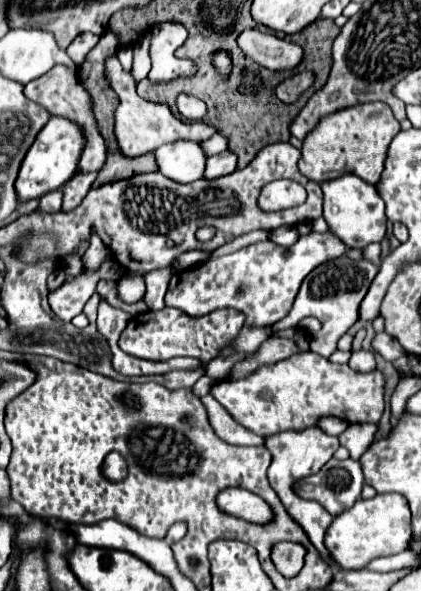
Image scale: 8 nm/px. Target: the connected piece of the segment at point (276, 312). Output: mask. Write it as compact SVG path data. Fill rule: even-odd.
M331 232L301 236L293 246L283 248L271 240L251 244L229 256L209 258L207 262L179 270L169 280L165 304L199 316L217 308L243 308L247 326L271 326L287 316L303 278L317 266L345 254L343 242Z

